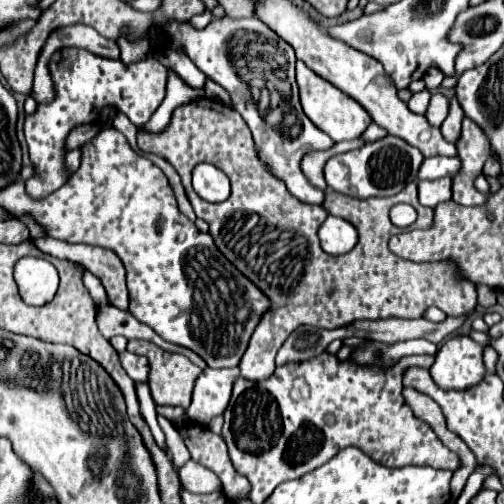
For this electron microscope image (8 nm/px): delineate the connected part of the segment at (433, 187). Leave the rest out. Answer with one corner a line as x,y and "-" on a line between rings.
442,177
436,181
418,181
418,199
426,207
436,207
438,203
452,199
452,179

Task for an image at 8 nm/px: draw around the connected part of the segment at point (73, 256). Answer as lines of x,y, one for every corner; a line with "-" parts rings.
54,237
34,239
33,242
43,253
52,257
80,261
88,271
92,271
102,281
108,293
108,301
122,311
128,309
128,291
126,291
126,279
124,279
126,271
120,257
116,257
112,249
66,243

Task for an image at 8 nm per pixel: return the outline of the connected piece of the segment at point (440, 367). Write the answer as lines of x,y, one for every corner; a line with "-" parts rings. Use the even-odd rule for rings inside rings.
456,335
444,341
430,367
430,375
442,389
468,389
476,385
486,375
482,345
470,335

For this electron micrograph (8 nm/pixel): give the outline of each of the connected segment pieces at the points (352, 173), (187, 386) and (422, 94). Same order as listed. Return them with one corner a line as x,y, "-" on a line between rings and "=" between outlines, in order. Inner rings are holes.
386,135
374,143
366,143
360,149
330,157
324,167
324,177
330,189
344,193
344,195
352,195
360,199
390,197
390,195
396,195
406,183
416,179
422,159
424,157
420,155
416,147
404,143
398,137
=
128,341
128,351
148,357
148,361
150,361
150,391
152,391
152,399
158,405
178,405
178,407
188,409
190,399
192,399
194,381
202,373
200,367
196,367
188,357
184,357
180,353
168,353
150,341
=
424,89
424,91
418,91
412,95
412,99
408,101
410,103
410,109
414,109
414,113
426,113
426,107
428,107
428,101
430,101
430,91

